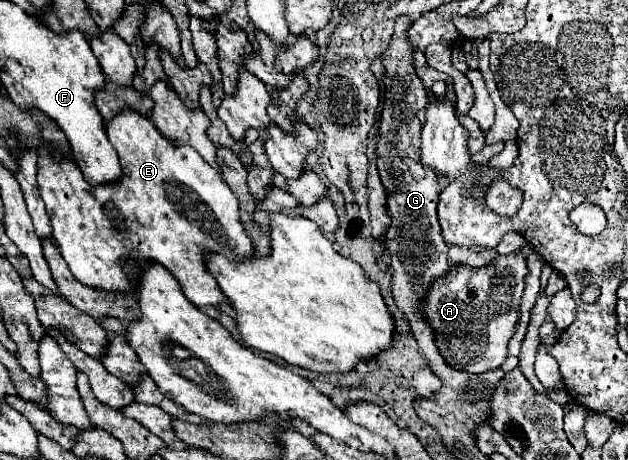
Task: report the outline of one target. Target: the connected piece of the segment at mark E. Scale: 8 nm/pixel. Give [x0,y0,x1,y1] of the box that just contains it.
[37,107,255,305]

